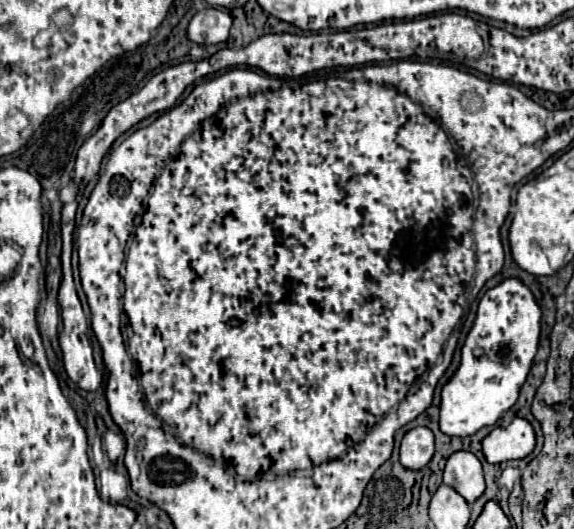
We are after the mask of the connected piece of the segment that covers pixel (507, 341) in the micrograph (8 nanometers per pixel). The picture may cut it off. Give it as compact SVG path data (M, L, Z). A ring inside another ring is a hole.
M508 277L484 293L474 325L462 347L462 361L442 387L440 429L446 435L466 437L486 425L494 425L500 415L516 403L538 349L540 317L542 311L532 291L516 277ZM502 345L510 349L508 365L502 365L498 357Z

